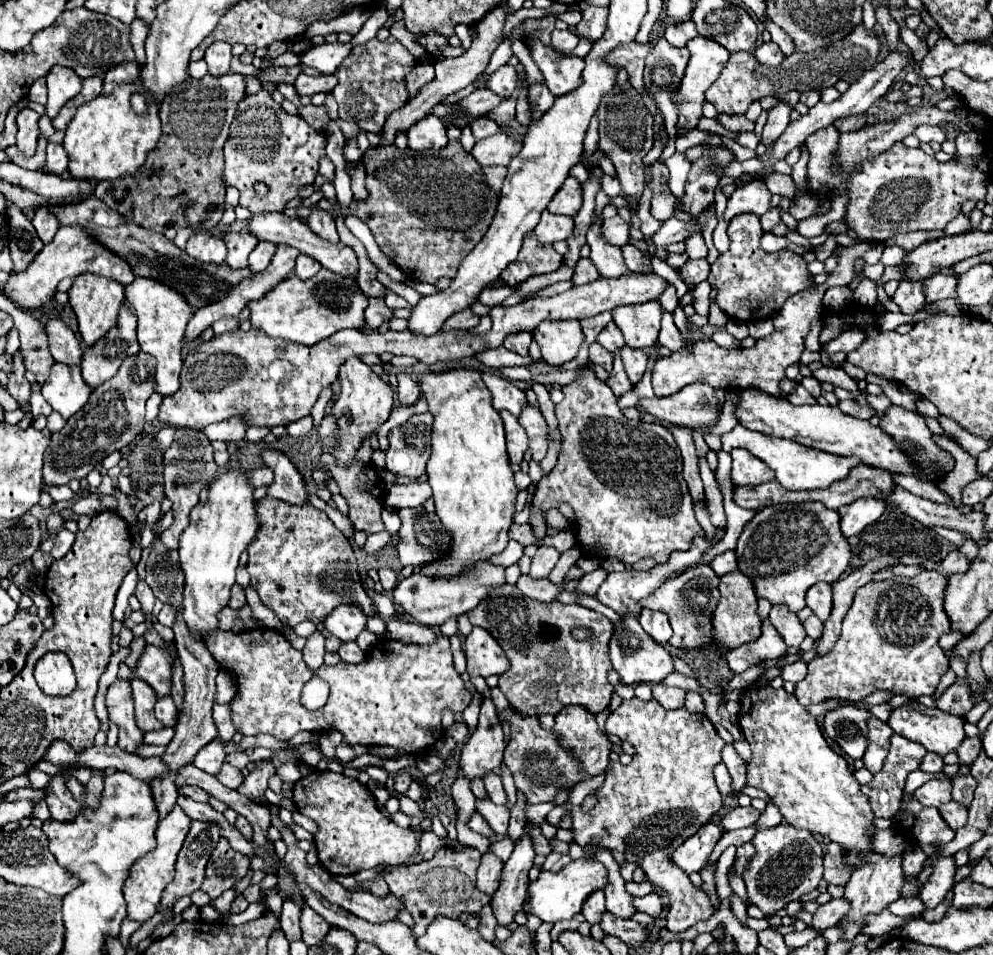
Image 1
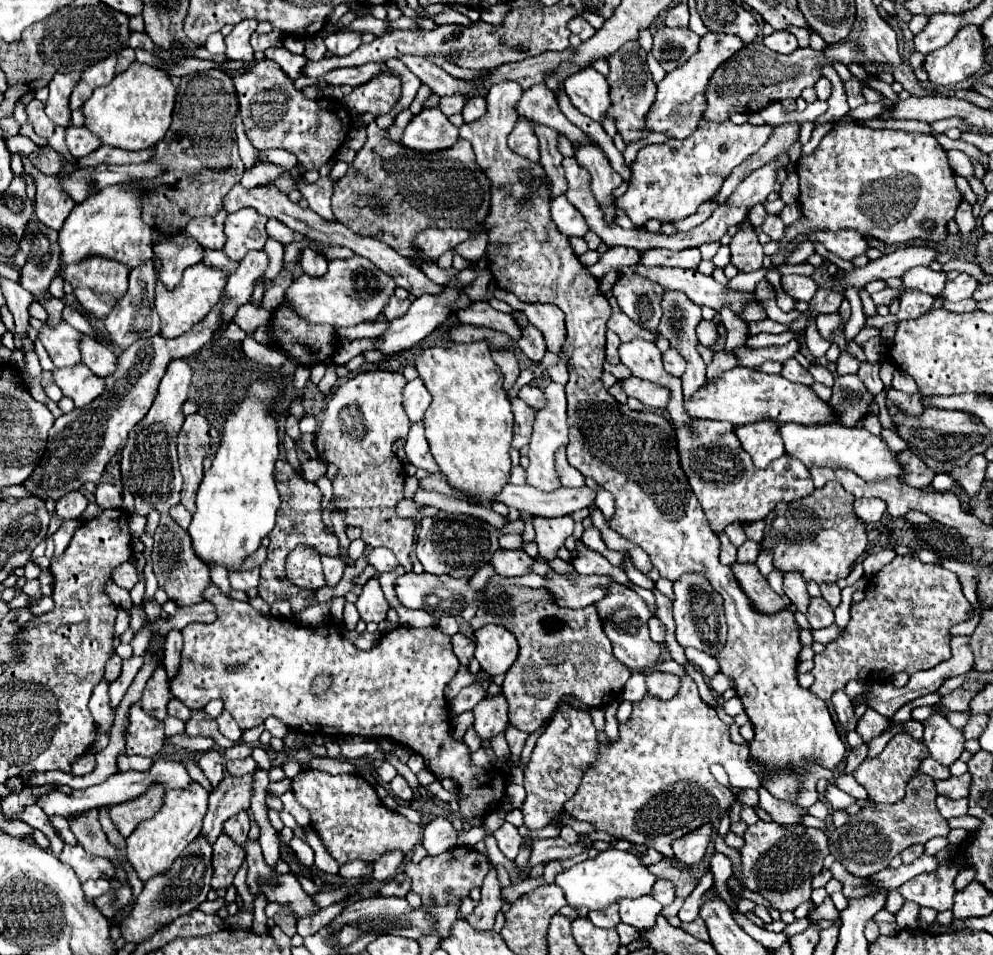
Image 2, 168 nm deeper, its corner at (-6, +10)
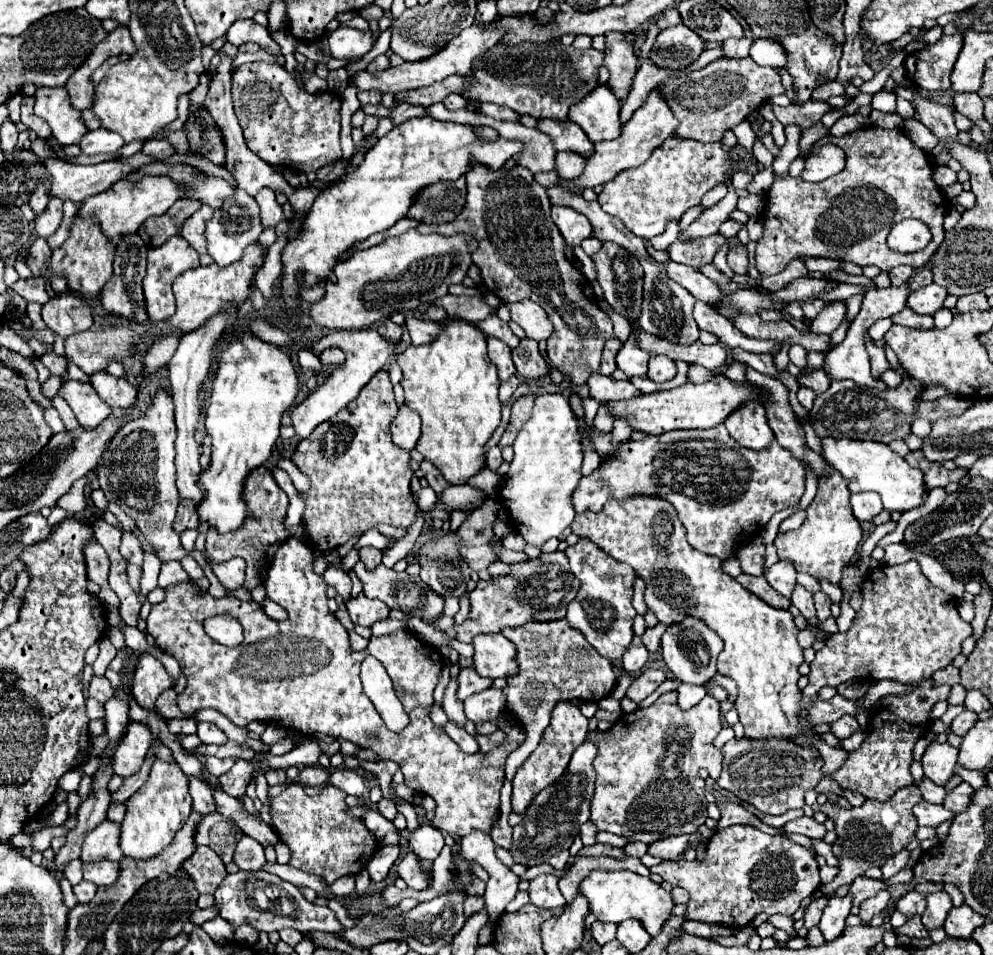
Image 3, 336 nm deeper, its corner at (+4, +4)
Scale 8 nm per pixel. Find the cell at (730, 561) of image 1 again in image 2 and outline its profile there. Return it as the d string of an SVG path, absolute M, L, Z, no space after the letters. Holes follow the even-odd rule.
M746 541L740 549L738 549L738 563L754 563L756 557L760 555L760 547L756 541Z

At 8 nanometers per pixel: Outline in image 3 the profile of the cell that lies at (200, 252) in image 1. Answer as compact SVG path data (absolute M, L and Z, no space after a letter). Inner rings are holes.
M202 205L200 211L196 211L190 219L184 221L182 225L182 237L198 251L198 253L206 253L206 223L212 219L214 209L208 205Z

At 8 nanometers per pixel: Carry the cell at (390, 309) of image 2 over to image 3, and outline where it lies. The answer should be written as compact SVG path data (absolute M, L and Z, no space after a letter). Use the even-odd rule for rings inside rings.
M384 321L380 327L378 327L378 331L384 335L384 337L388 337L390 341L400 341L400 337L402 337L402 327L400 325L396 325L394 321Z

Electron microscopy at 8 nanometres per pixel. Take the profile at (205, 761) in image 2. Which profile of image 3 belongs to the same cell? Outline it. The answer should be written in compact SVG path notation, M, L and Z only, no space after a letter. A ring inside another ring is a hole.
M190 777L190 795L194 799L194 811L198 813L214 813L216 811L216 801L214 801L214 793L208 781L200 779L200 777Z

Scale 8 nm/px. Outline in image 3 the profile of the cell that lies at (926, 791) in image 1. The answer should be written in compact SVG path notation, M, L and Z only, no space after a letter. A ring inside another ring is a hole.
M960 783L958 787L954 787L952 791L946 793L942 805L944 805L946 809L954 811L954 813L960 813L960 811L964 811L964 809L968 807L968 801L970 801L972 793L974 793L974 789L972 789L968 783Z

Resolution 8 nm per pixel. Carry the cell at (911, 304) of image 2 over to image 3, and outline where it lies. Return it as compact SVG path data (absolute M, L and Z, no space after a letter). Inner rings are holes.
M910 307L902 309L900 313L896 313L896 315L892 317L892 321L898 323L898 325L904 325L904 327L912 327L912 329L932 329L932 327L934 327L930 315L918 315L918 313L912 311Z

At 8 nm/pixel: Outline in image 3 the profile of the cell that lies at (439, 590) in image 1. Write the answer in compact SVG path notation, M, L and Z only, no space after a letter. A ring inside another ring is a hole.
M356 563L354 571L358 573L360 581L364 583L364 593L368 597L384 601L390 609L404 611L406 617L418 617L422 621L436 623L436 619L440 619L444 615L444 597L438 595L436 591L428 589L428 585L424 585L424 581L420 581L418 577L412 577L408 573L396 573L394 569L386 569L384 565L378 565L376 571L366 571L364 565Z

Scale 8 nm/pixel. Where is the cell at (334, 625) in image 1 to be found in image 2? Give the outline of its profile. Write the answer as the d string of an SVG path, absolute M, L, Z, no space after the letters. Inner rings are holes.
M370 579L358 601L356 601L356 607L358 607L358 613L360 617L368 623L368 621L374 621L374 623L380 623L386 619L386 613L390 609L384 593L382 593L382 587L380 587L380 581L378 579Z

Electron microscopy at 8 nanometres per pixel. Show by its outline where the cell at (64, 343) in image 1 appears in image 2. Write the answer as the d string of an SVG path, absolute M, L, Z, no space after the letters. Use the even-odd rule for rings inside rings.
M82 337L80 351L82 351L84 365L88 365L94 375L106 377L116 371L118 355L108 345L102 345L100 341L90 339L90 337Z

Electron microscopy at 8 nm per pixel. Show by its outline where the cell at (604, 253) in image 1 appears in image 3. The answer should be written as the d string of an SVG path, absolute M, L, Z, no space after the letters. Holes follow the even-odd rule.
M552 119L538 121L538 129L550 135L552 145L558 151L574 151L582 155L584 159L590 159L594 153L594 143L588 141L588 137L578 129L578 125L568 119L566 121L552 121Z

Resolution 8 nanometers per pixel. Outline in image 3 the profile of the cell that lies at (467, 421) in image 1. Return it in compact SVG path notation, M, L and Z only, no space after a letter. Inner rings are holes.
M448 321L442 325L440 339L414 347L410 345L404 353L398 355L398 365L402 369L402 387L406 403L418 411L422 419L422 435L416 443L416 451L424 459L434 463L450 485L466 485L470 477L486 469L486 443L500 425L500 399L498 399L498 375L492 361L486 355L486 337L480 329L472 327L466 321Z

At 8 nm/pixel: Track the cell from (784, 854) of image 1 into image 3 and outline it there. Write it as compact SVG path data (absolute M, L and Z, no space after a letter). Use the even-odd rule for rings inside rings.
M732 825L728 829L720 829L718 833L714 833L708 841L706 859L702 863L686 859L662 861L660 865L650 867L650 871L658 873L672 887L682 887L690 893L690 901L686 905L686 919L702 923L720 923L720 925L724 923L730 929L740 929L748 925L752 917L758 913L792 915L800 907L800 901L810 897L820 885L816 853L812 849L792 843L782 835L762 833L760 829L750 825Z

